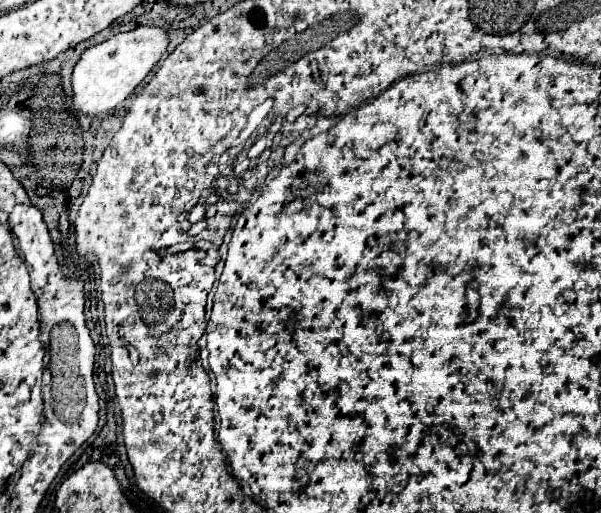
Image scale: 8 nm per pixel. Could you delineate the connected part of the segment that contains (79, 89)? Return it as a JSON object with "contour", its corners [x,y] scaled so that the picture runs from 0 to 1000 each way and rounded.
{"contour":[[[226,53],[213,64],[196,64],[163,88],[140,96],[120,138],[120,201],[133,224],[170,228],[193,212],[240,150],[266,119],[280,92],[276,60],[266,53]]]}

